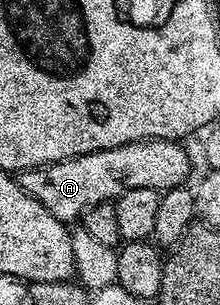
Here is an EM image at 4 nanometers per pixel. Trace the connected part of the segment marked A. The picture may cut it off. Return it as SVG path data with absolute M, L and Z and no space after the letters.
M134 141L24 169L17 180L26 193L37 199L45 211L49 211L49 215L64 223L75 223L86 209L102 201L114 202L126 189L149 187L166 191L180 188L191 173L191 157L181 146L179 141Z

